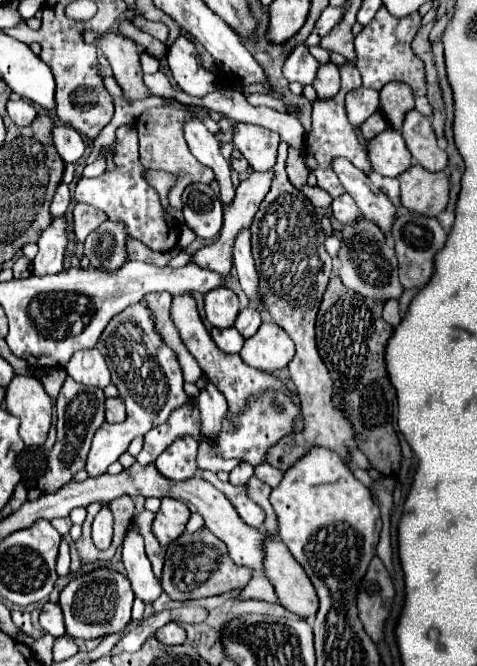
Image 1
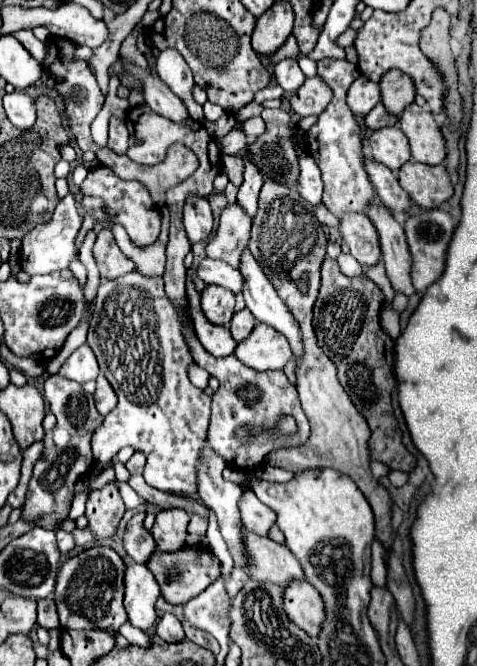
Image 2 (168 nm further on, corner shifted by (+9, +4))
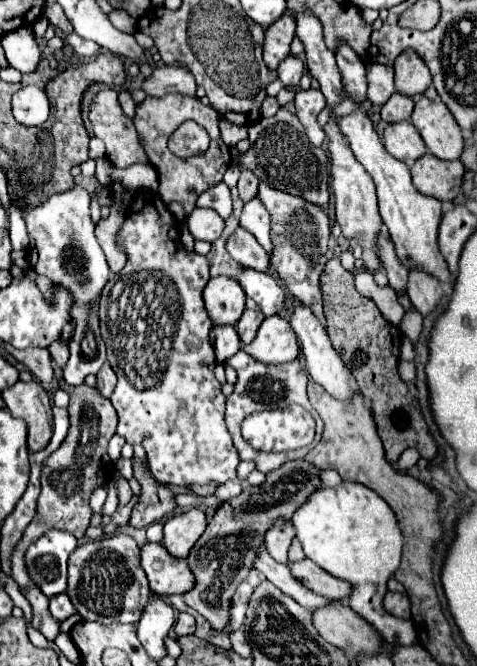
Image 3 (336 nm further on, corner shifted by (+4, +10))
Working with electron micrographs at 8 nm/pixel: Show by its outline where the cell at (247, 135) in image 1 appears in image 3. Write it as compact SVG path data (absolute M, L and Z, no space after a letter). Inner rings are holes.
M255 196L253 200L249 200L245 206L243 206L243 212L241 212L241 220L239 224L243 228L247 228L257 240L259 244L271 252L271 236L269 236L269 212L267 208L263 206L263 202Z

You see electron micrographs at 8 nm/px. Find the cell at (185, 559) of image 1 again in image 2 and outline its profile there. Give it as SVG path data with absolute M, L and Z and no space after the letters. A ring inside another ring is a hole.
M186 546L174 554L166 554L166 552L160 556L152 554L150 562L146 566L154 574L158 586L160 586L162 598L170 604L186 604L190 598L198 596L204 588L210 586L210 582L214 582L220 576L220 560L206 548L200 550L200 548Z

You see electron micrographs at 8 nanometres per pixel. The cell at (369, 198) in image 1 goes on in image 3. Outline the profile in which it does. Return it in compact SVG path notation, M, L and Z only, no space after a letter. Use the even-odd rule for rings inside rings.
M409 268L409 282L407 282L407 296L411 300L411 304L423 314L427 316L441 300L441 286L439 282L429 276L427 272L419 270L419 268Z

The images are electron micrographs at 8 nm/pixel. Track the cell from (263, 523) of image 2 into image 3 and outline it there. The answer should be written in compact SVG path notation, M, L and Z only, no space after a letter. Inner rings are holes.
M277 518L273 526L265 532L265 548L271 552L275 560L281 564L287 564L287 548L291 544L291 538L295 536L293 524L287 518Z

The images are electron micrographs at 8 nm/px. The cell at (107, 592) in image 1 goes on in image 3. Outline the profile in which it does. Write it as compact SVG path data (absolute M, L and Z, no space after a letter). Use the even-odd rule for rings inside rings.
M117 534L103 540L89 540L75 548L75 552L69 556L69 580L67 580L67 596L71 598L75 610L81 614L87 622L137 622L143 610L143 604L147 604L151 590L147 584L147 576L139 564L139 546L131 536Z

